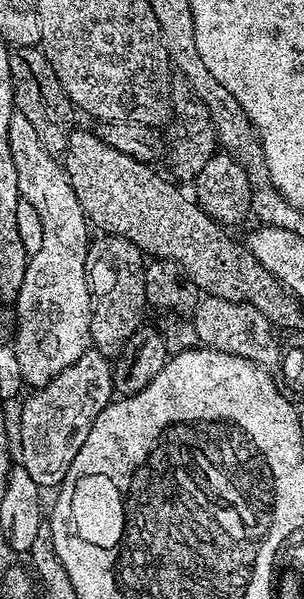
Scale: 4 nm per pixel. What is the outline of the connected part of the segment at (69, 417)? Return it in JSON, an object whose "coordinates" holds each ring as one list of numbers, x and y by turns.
{"coordinates":[[89,350,74,366,66,366,62,374,23,397,18,462,41,490,59,489,66,470,70,470,70,462,74,462,78,450,82,450,82,442,86,442,86,434,90,434,90,426,94,426,94,418,98,418,113,399,112,370,109,357]]}

